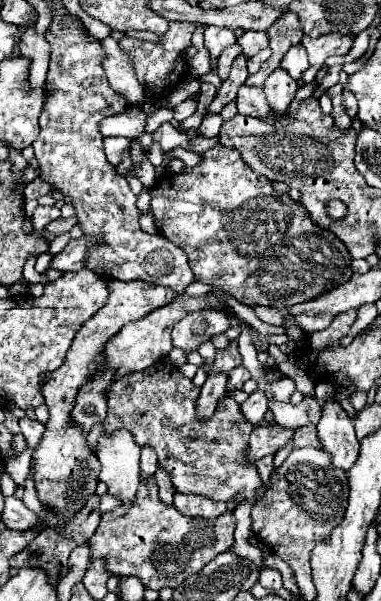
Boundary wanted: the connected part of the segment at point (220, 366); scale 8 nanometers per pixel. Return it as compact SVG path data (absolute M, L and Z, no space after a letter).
M234 340L226 350L218 350L218 352L216 352L216 360L214 360L214 364L206 370L206 374L218 374L218 372L228 374L232 368L236 368L236 366L240 366L240 364L242 364L242 356L240 356L240 352L238 352L238 342Z

